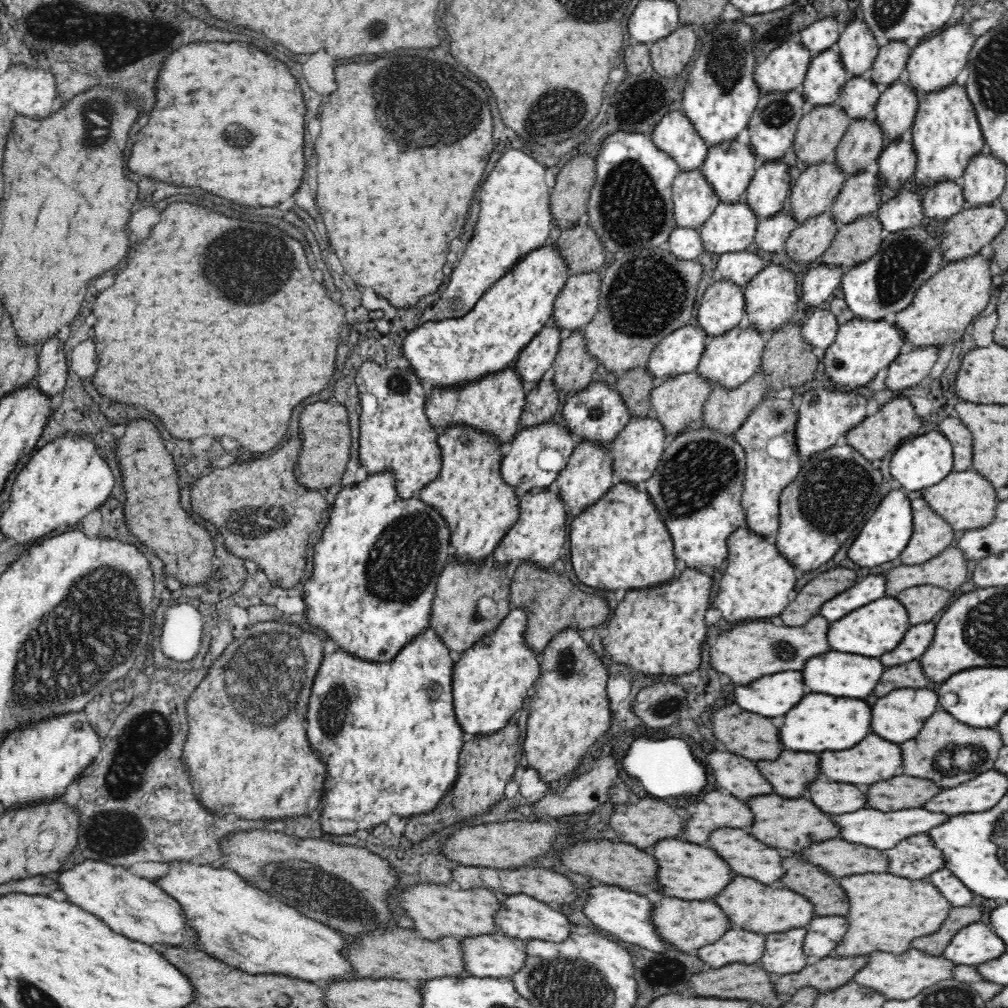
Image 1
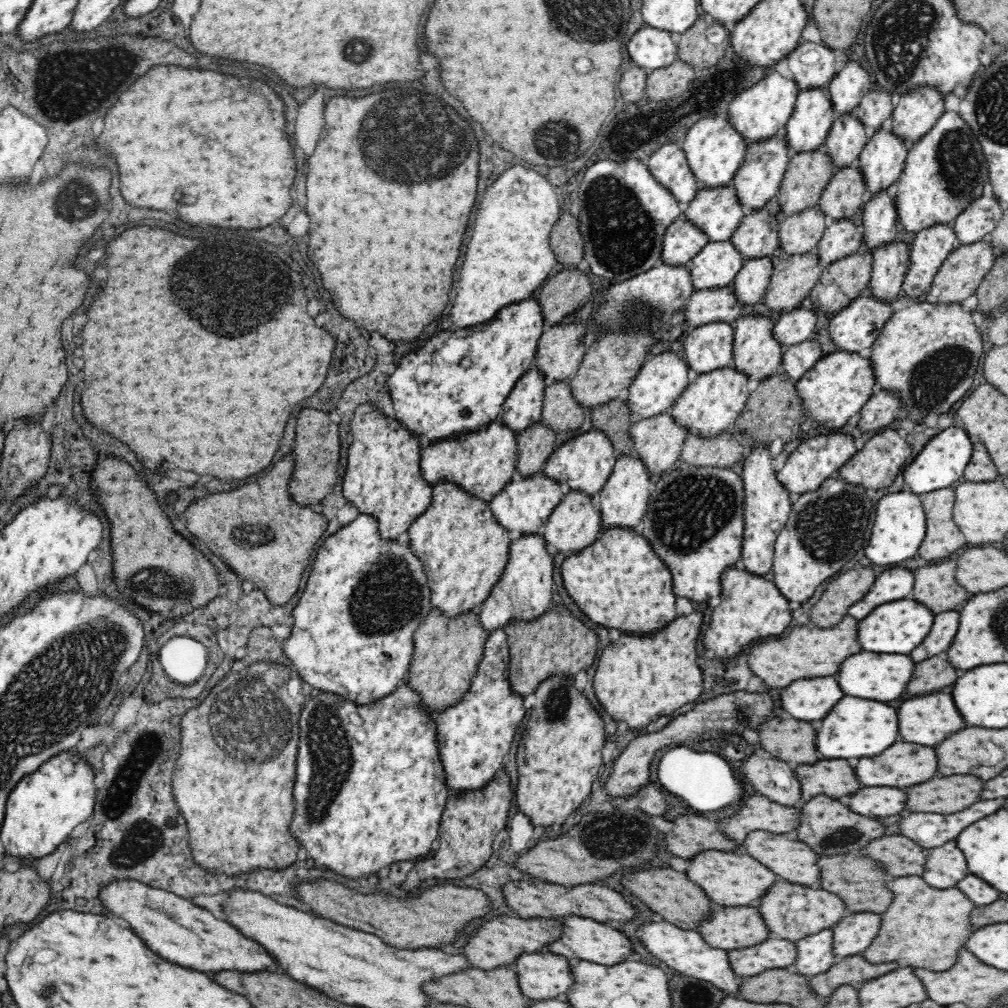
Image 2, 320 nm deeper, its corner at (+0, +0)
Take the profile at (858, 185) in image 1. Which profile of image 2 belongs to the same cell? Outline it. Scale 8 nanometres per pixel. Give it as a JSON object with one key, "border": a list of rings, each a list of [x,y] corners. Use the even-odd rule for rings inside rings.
{"border":[[[840,219],[828,224],[815,253],[819,264],[825,269],[860,252],[862,247],[862,228],[856,227],[851,219]]]}

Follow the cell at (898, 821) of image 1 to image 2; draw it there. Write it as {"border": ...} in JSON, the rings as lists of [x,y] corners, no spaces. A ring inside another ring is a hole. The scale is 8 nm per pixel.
{"border":[[[1007,798],[982,800],[980,804],[972,804],[972,808],[952,814],[916,812],[900,822],[900,832],[926,849],[936,848],[955,841],[965,828],[984,816],[998,812],[1006,801]]]}

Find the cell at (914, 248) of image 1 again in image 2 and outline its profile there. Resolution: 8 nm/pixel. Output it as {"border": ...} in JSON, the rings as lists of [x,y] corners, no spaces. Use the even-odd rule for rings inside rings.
{"border":[[[864,290],[862,295],[829,320],[828,333],[836,350],[864,355],[894,313],[892,303],[876,301]]]}

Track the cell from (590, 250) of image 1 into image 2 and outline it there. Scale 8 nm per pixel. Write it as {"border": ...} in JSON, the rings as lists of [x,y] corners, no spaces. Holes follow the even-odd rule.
{"border":[[[565,268],[552,278],[547,278],[544,286],[540,287],[536,292],[535,298],[540,305],[542,311],[542,319],[546,327],[562,324],[566,316],[575,313],[592,299],[593,291],[590,288],[590,279],[580,269]]]}

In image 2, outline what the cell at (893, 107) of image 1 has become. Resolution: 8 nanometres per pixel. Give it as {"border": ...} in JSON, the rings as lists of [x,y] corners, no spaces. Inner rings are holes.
{"border":[[[880,129],[863,148],[855,167],[864,177],[867,199],[889,190],[904,172],[909,148],[891,132]]]}

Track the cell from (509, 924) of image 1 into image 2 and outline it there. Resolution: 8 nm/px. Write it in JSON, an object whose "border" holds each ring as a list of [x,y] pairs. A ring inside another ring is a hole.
{"border":[[[569,916],[562,920],[563,935],[549,946],[549,952],[564,956],[571,962],[588,961],[604,966],[616,966],[626,962],[634,954],[633,944],[623,931],[592,919]]]}

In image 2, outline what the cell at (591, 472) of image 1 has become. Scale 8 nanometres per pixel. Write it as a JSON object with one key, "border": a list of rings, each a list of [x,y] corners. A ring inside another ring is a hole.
{"border":[[[569,491],[563,501],[554,508],[548,522],[542,528],[544,542],[556,552],[580,552],[596,542],[602,532],[600,513],[594,510],[592,500],[584,491]]]}

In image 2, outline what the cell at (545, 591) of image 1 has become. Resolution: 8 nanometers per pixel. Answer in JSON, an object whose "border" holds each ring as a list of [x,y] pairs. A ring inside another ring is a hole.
{"border":[[[553,605],[553,608],[546,612],[540,620],[536,620],[534,624],[512,622],[505,628],[505,632],[510,653],[508,673],[510,688],[522,698],[534,693],[540,683],[544,683],[544,680],[550,680],[550,678],[569,678],[574,681],[581,671],[586,671],[593,666],[598,650],[598,636],[582,622],[573,618],[570,613],[567,613],[563,606]]]}

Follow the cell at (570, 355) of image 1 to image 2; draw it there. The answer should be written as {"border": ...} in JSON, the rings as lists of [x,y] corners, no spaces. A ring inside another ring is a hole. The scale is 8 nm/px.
{"border":[[[556,381],[545,387],[539,422],[556,434],[580,428],[585,419],[586,410],[573,398],[568,383],[570,381]]]}

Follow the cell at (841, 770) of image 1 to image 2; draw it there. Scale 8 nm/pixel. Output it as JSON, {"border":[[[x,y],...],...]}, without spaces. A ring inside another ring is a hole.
{"border":[[[896,742],[890,746],[884,754],[876,758],[864,758],[858,760],[856,776],[864,786],[896,786],[896,788],[908,788],[926,780],[932,780],[938,774],[938,756],[934,748],[920,746],[920,744],[908,744],[908,742]]]}

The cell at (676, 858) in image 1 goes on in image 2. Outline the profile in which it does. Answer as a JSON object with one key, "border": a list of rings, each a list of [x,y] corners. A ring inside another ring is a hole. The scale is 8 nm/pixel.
{"border":[[[702,852],[692,860],[692,866],[688,870],[688,878],[696,882],[708,898],[716,904],[722,906],[744,906],[744,904],[754,904],[758,902],[768,888],[776,882],[776,874],[770,872],[764,864],[754,860],[748,854],[732,854],[732,852]]]}

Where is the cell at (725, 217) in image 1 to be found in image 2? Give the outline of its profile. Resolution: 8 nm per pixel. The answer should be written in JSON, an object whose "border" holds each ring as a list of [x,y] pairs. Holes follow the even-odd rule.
{"border":[[[730,241],[709,242],[688,262],[692,286],[696,291],[732,285],[742,270],[744,259]]]}

